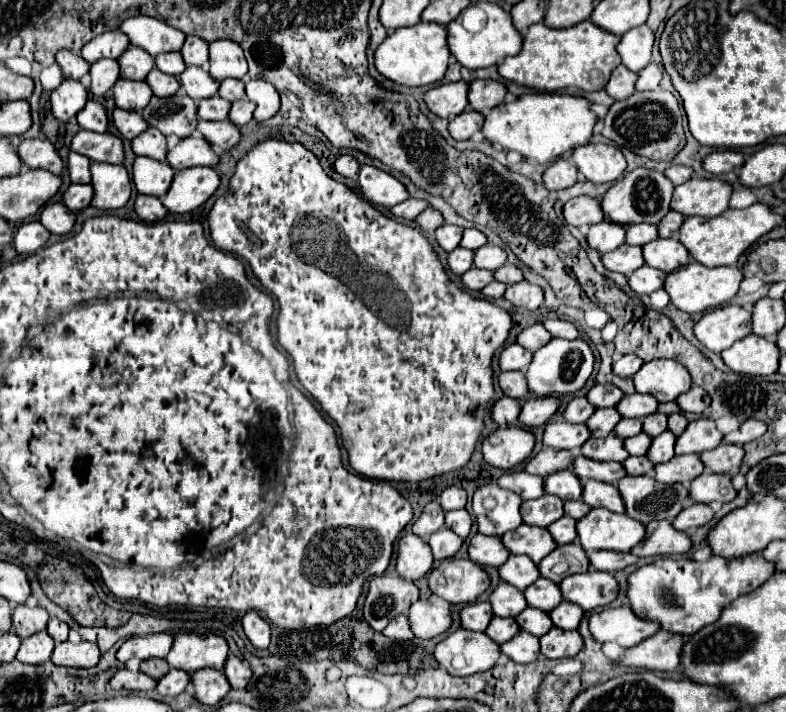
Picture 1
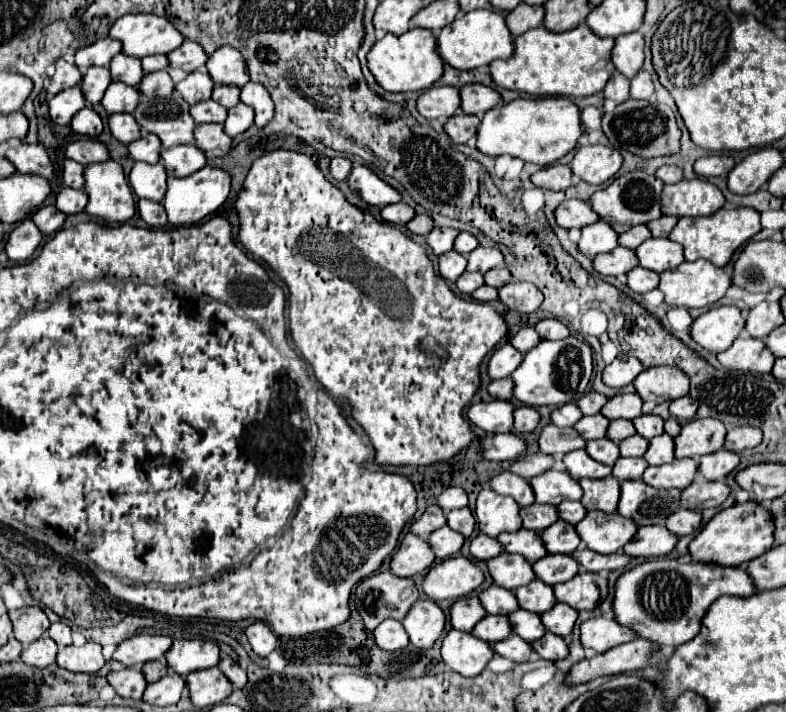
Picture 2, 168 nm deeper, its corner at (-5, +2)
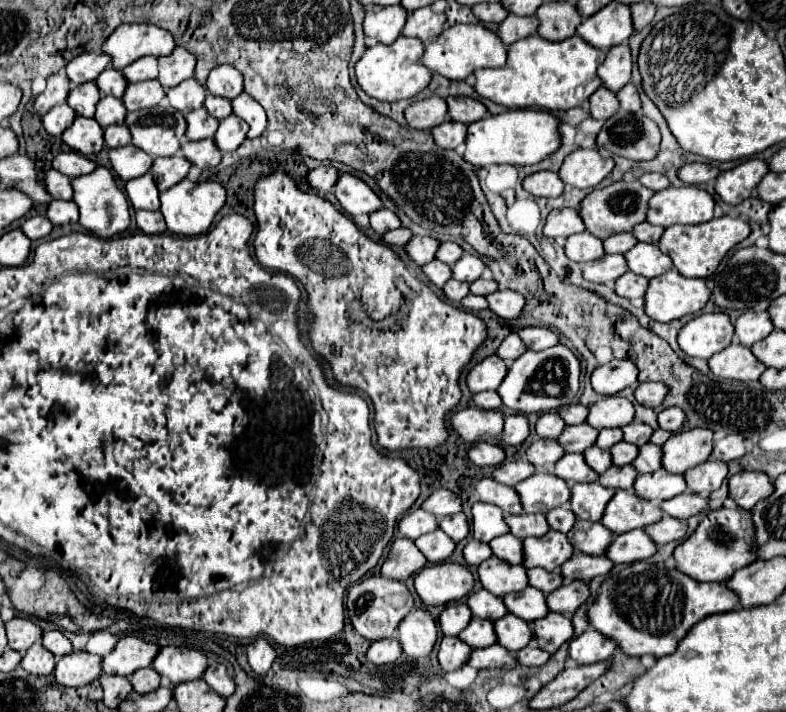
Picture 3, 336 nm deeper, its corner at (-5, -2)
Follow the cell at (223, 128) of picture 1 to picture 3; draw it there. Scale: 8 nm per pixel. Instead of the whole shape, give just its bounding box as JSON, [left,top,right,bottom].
[181,136,221,168]

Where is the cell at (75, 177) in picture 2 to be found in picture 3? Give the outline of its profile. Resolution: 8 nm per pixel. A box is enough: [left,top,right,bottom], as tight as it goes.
[45,170,73,200]

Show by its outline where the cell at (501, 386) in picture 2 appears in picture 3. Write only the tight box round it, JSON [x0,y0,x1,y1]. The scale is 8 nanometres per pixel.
[473,390,501,410]

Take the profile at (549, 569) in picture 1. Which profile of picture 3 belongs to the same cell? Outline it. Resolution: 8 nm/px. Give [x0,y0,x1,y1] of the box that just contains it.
[527,568,563,594]

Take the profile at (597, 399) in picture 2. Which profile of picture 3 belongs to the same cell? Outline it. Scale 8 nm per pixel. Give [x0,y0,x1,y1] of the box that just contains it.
[559,404,589,424]

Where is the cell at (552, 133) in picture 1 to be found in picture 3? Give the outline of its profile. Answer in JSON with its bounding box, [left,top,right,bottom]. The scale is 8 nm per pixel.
[465,108,561,168]

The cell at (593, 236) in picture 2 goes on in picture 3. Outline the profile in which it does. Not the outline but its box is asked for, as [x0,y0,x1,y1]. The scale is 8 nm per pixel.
[565,230,605,262]

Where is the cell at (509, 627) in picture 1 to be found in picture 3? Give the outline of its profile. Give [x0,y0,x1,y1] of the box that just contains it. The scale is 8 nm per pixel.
[459,618,497,648]

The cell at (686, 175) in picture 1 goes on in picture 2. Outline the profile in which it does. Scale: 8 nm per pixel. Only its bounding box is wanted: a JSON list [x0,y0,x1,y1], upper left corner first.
[655,166,683,184]

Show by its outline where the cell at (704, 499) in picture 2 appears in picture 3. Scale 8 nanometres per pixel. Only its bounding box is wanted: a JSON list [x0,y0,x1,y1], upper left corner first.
[661,492,709,520]

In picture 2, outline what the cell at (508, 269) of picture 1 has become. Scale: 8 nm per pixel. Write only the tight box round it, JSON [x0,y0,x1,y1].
[483,266,511,288]

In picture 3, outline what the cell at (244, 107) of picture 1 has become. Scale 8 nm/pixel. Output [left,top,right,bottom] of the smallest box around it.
[215,116,249,152]

